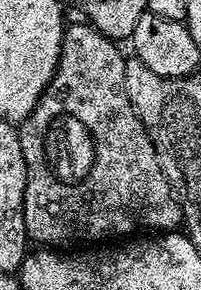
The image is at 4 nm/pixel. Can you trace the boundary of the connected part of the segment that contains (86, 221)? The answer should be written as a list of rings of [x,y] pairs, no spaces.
[[[69,22],[64,28],[62,37],[62,49],[56,71],[52,74],[52,80],[41,93],[40,100],[34,105],[34,109],[23,123],[19,124],[20,144],[22,145],[22,157],[26,161],[26,173],[28,184],[24,190],[24,227],[28,231],[28,238],[33,244],[43,245],[48,249],[60,249],[64,243],[72,243],[75,239],[112,239],[115,235],[128,235],[131,231],[136,233],[172,233],[181,226],[184,210],[176,199],[176,192],[168,183],[164,170],[156,156],[156,147],[152,144],[152,138],[148,131],[140,124],[136,111],[132,108],[130,97],[126,93],[126,55],[119,51],[117,44],[107,35],[97,31],[87,22]]]

